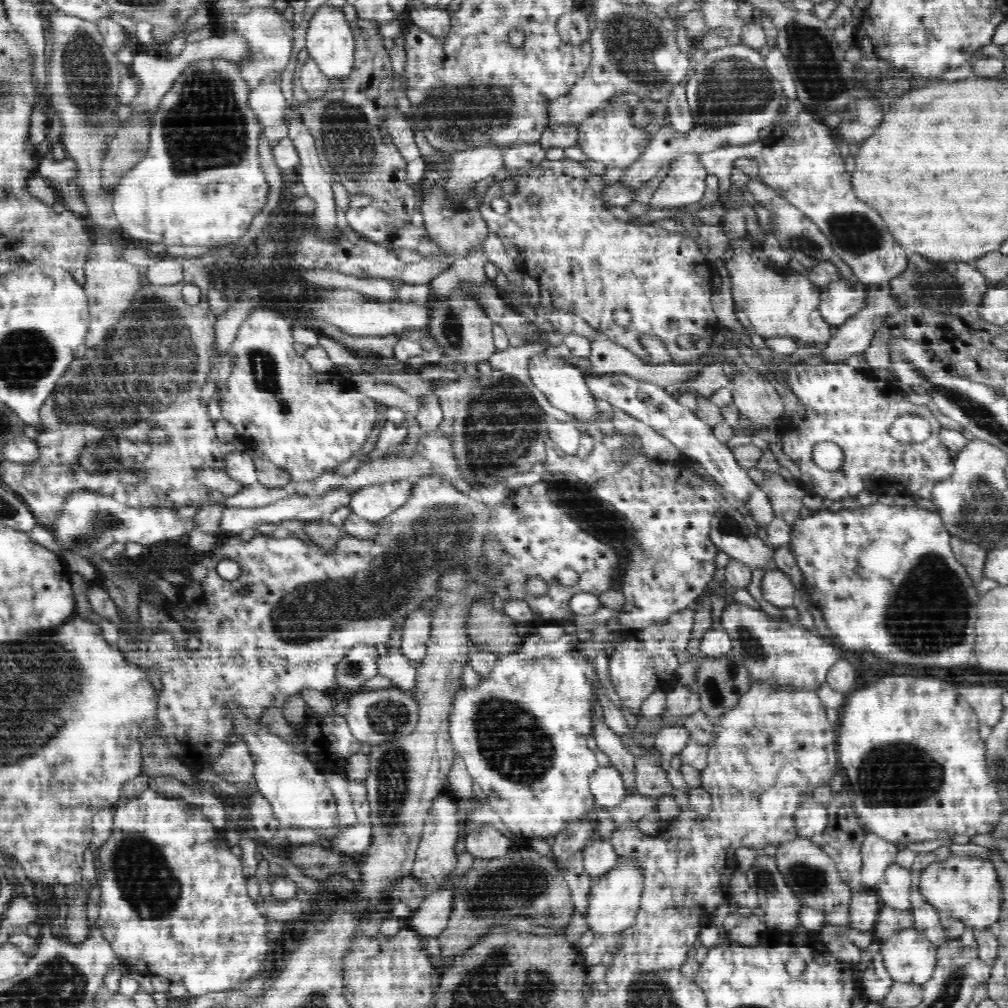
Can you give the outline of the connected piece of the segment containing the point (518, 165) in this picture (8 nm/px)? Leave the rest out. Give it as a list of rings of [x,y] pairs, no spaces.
[[[539,142],[512,145],[502,152],[502,163],[504,168],[511,173],[511,177],[521,173],[529,175],[543,162],[544,153],[544,147]]]

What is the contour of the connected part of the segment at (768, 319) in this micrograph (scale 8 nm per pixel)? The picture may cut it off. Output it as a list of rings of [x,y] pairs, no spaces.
[[[744,238],[730,240],[730,247],[733,249],[733,255],[728,260],[724,261],[723,267],[727,269],[730,279],[732,279],[732,296],[736,308],[744,311],[754,328],[754,332],[759,334],[764,339],[774,338],[776,336],[789,336],[798,340],[803,345],[812,343],[822,346],[832,338],[831,326],[821,316],[820,306],[820,290],[810,284],[810,276],[806,278],[802,274],[797,274],[787,277],[778,275],[773,268],[764,265],[764,257],[755,249],[750,240]]]

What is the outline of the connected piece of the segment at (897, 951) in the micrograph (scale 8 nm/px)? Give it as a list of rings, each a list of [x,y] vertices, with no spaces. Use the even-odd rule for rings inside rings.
[[[914,927],[881,940],[879,953],[893,982],[925,985],[937,962],[938,948]]]

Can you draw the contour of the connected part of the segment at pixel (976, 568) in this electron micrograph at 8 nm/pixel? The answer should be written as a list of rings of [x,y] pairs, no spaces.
[[[951,537],[950,545],[955,558],[965,565],[966,573],[979,585],[985,578],[984,566],[988,557],[985,546],[977,542],[962,541],[958,537]]]

